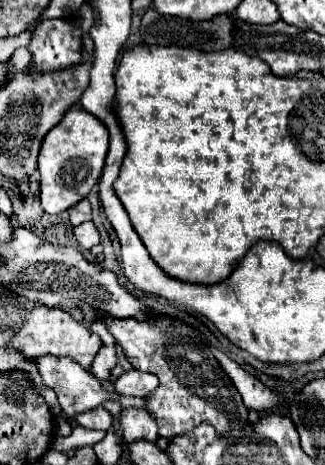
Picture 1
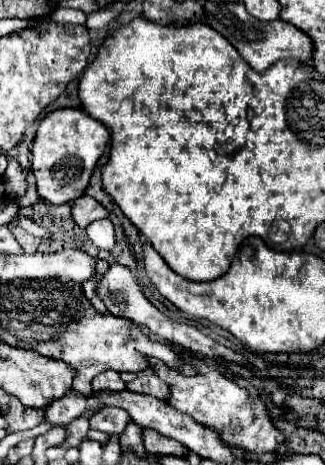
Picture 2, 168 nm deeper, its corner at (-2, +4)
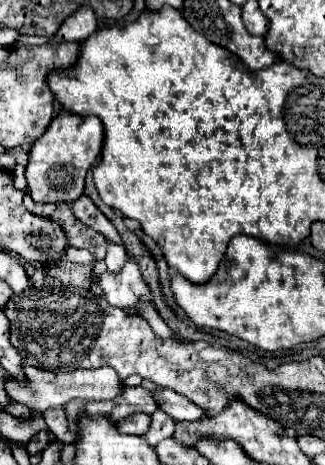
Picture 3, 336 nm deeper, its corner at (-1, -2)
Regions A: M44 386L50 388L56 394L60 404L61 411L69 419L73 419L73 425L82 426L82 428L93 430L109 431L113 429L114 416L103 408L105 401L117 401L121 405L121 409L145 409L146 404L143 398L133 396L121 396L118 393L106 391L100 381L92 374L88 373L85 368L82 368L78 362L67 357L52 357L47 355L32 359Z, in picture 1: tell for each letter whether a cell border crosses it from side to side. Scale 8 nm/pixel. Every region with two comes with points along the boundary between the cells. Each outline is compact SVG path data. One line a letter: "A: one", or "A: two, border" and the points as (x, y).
A: two, border (102, 405), (81, 412), (73, 419)

